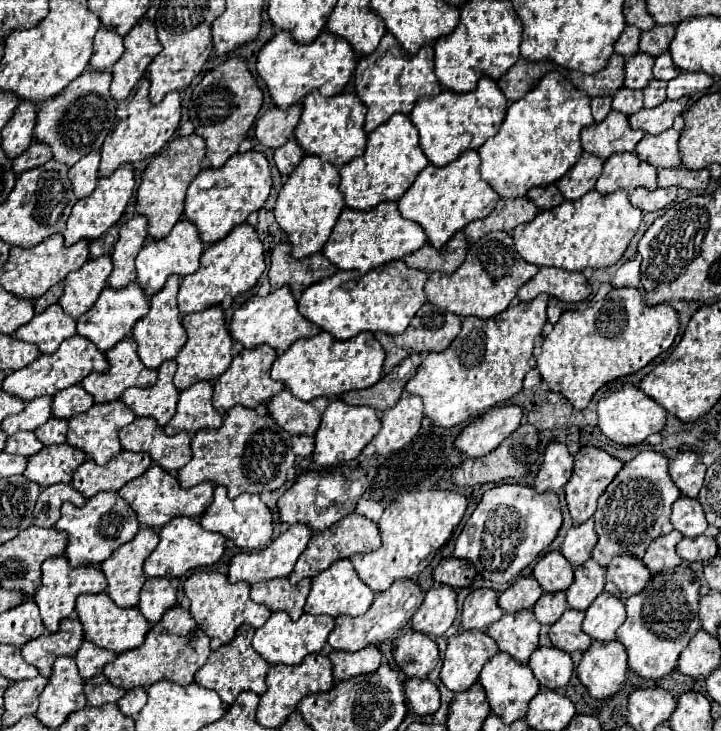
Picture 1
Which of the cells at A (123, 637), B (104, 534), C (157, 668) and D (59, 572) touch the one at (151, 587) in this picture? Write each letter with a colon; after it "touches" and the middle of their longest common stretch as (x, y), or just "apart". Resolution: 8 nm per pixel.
A: touches (143, 615)
B: apart
C: touches (163, 614)
D: apart

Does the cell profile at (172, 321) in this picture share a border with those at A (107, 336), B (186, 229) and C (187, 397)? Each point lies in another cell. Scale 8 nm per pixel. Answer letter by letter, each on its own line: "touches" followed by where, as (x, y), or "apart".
A: touches (142, 317)
B: touches (164, 283)
C: apart

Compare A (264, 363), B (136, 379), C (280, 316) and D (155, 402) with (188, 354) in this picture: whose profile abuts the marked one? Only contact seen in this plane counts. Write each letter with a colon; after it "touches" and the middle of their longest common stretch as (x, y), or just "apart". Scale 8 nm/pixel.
A: touches (224, 371)
B: apart
C: touches (229, 334)
D: touches (174, 375)

